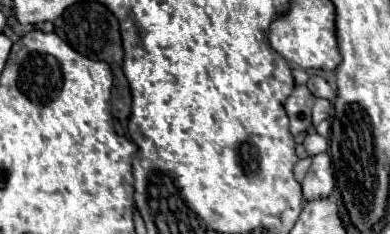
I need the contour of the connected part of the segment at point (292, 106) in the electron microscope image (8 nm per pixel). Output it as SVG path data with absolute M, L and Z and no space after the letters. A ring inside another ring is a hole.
M295 85L293 93L285 101L285 111L291 121L291 133L299 135L307 127L311 127L311 107L315 97L309 93L307 85Z

